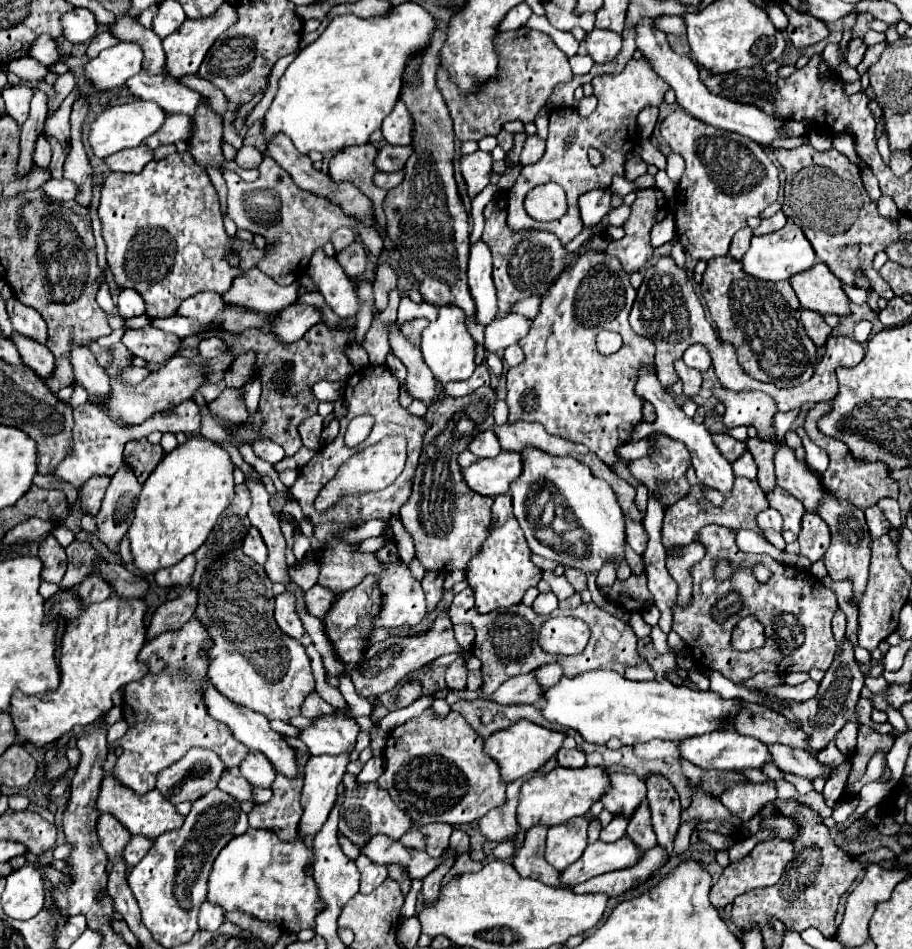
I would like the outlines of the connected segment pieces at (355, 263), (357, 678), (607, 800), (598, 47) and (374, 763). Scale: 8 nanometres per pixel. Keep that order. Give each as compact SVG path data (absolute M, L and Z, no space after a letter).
M353 242L349 244L347 248L343 248L341 252L335 254L335 260L343 266L343 272L353 278L353 276L359 276L363 270L365 270L365 264L367 264L367 252L363 248L363 244L359 242Z
M441 614L435 620L433 628L423 636L411 636L411 638L393 636L393 638L387 638L375 646L367 648L361 662L357 666L353 666L349 674L351 674L351 680L353 680L359 696L377 698L377 696L393 690L407 674L423 668L425 664L429 664L431 660L435 660L443 654L451 654L451 652L459 652L459 650L461 650L461 646L455 642L451 620L447 614Z
M605 768L605 772L611 778L611 788L607 790L607 794L601 796L603 806L613 814L623 814L629 816L645 798L645 782L641 778L637 778L635 774L621 774L621 772L613 772L609 768Z
M593 28L591 32L587 32L583 42L587 46L589 56L597 64L613 60L617 56L617 52L621 50L621 36L619 34L611 34L607 30L599 30L599 28Z
M372 757L363 767L362 771L357 775L359 784L375 782L383 773L385 761L383 757Z

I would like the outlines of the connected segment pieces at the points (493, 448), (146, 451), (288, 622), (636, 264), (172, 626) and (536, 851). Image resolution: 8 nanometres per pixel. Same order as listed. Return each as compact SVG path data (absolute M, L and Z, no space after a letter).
M485 430L469 442L467 450L473 452L477 458L487 458L487 456L497 456L501 452L501 446L499 446L493 430Z
M145 442L143 446L135 446L133 452L125 452L123 464L131 466L137 480L143 484L149 478L149 474L155 470L155 466L161 462L163 454L165 452L163 452L161 446L153 446L149 442Z
M283 592L277 596L277 604L275 604L275 620L279 624L279 628L289 634L291 638L301 638L303 636L303 624L301 618L297 614L297 598L291 592Z
M657 188L637 190L637 200L631 206L631 218L625 222L625 236L607 246L607 254L617 256L623 262L623 268L631 274L643 268L651 258L653 246L649 244L649 232L655 222L661 222L667 216L667 202L663 192Z
M187 590L183 596L161 604L151 618L151 624L147 626L147 640L159 636L161 632L179 630L193 616L195 602L197 602L197 594L193 590Z
M533 826L531 830L527 830L527 838L523 846L515 852L511 864L521 876L539 880L555 888L565 888L559 882L559 872L555 872L545 860L545 834L547 826Z

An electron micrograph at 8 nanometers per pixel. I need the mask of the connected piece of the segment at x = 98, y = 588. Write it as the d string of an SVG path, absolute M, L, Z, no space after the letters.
M95 574L91 578L85 578L85 582L79 584L77 596L79 596L81 604L87 606L93 602L103 602L103 600L111 598L113 592L111 592L111 586L107 586L107 582L103 582L103 578L99 578L99 574Z

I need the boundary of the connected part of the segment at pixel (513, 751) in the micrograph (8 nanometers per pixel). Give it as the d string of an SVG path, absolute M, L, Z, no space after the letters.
M519 720L511 728L505 728L505 730L499 730L495 734L491 734L485 740L483 752L497 762L499 772L501 772L501 780L505 784L511 784L517 778L539 770L549 758L553 758L557 754L563 740L565 740L565 734L561 734L561 732L551 732L551 730L547 730L543 726L537 726L529 720Z

